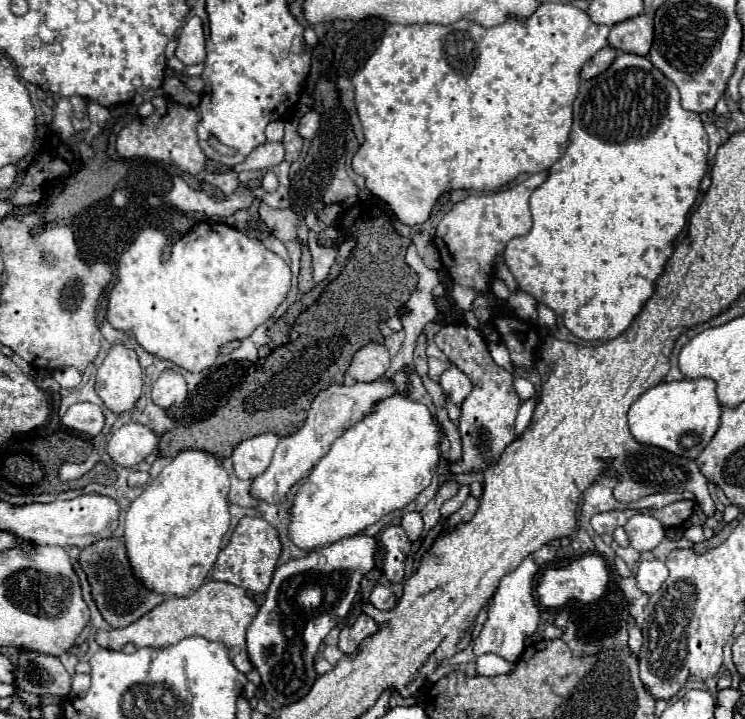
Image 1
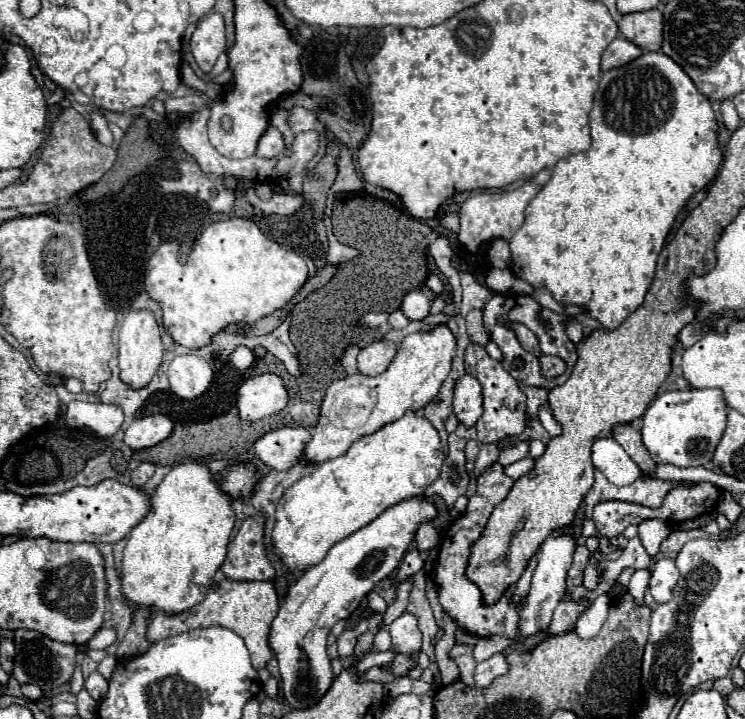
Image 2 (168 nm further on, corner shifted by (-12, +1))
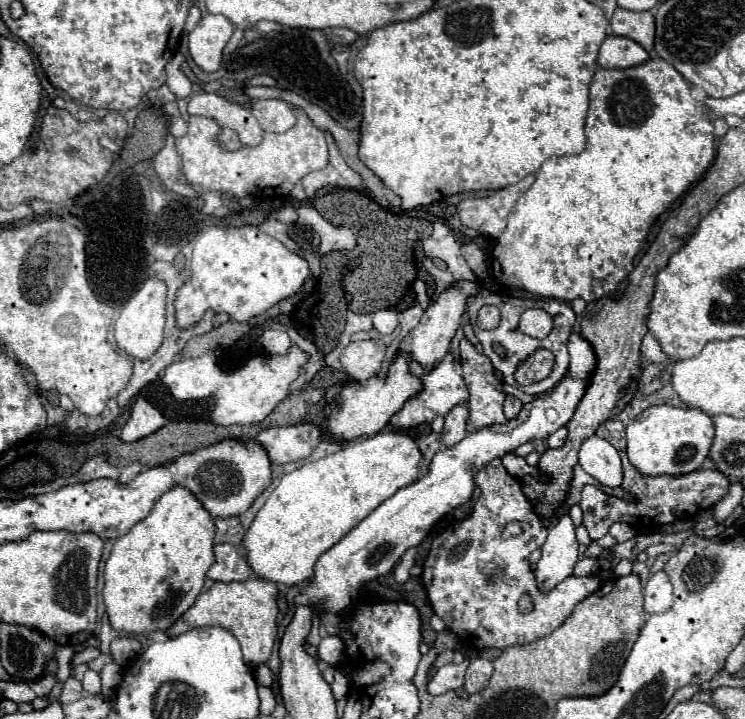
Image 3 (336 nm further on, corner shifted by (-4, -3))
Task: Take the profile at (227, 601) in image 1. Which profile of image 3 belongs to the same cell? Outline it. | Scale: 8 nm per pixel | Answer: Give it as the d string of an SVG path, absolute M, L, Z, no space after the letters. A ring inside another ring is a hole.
M250 577L242 583L214 583L214 587L206 593L200 593L196 603L166 631L168 637L182 635L194 627L210 627L218 625L228 629L240 643L242 653L244 653L244 663L252 669L268 661L274 641L278 637L276 629L276 615L278 615L278 587L272 581L260 579L260 577Z

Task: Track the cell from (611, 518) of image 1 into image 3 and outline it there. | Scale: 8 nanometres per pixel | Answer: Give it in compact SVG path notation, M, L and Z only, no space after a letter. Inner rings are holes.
M604 421L600 425L600 431L596 431L596 435L604 437L606 441L610 441L622 457L622 465L624 465L624 481L622 487L626 491L630 491L632 495L636 495L636 503L628 503L624 499L618 497L610 497L604 491L600 491L594 485L586 485L582 491L582 501L580 501L580 509L584 513L584 527L588 529L588 535L592 541L598 541L600 537L604 537L610 529L612 523L630 523L632 527L638 529L638 533L648 533L650 527L656 525L664 525L664 523L672 523L684 515L696 515L704 509L710 509L712 505L716 505L726 493L728 493L728 479L724 475L720 475L720 471L694 471L688 475L680 475L680 477L672 477L672 475L642 475L630 461L626 455L626 439L624 439L624 425L620 421Z

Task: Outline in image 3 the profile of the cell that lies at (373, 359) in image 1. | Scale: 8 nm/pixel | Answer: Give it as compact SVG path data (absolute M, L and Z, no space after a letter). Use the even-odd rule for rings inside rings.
M356 341L350 343L344 351L342 351L342 365L344 371L354 379L354 381L366 381L374 375L378 375L382 361L386 355L386 345L382 341Z

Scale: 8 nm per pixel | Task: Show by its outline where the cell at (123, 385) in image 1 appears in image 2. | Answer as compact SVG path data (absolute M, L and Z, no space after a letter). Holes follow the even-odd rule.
M148 309L126 311L122 327L120 327L120 357L118 357L122 381L126 381L134 389L144 387L158 371L162 355L164 355L164 345L160 339L160 325L158 325L154 313Z

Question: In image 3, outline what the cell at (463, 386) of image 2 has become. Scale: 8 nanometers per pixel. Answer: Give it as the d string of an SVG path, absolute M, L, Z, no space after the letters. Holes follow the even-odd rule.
M460 403L456 407L450 409L450 413L446 415L446 423L442 429L442 441L452 447L456 443L460 443L460 439L464 439L466 435L466 421L468 421L468 403Z

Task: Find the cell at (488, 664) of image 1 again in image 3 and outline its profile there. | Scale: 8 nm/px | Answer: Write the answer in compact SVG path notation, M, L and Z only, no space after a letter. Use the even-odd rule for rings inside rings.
M482 657L474 659L474 661L468 665L468 669L466 669L464 689L466 689L468 693L478 693L478 691L482 691L482 689L488 685L488 681L490 681L492 671L494 671L492 661L482 659Z

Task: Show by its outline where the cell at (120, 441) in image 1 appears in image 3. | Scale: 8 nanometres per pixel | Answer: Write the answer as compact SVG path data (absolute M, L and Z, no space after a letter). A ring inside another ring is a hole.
M136 399L134 405L132 405L130 421L124 425L120 439L124 443L140 441L140 439L152 435L154 431L158 431L164 423L166 421L156 407L152 407L146 399Z

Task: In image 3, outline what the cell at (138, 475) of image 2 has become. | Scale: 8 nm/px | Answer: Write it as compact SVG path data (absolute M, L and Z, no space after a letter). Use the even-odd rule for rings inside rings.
M130 463L128 467L124 467L122 469L122 473L120 473L120 483L130 483L138 473L142 473L144 471L144 465L142 463Z

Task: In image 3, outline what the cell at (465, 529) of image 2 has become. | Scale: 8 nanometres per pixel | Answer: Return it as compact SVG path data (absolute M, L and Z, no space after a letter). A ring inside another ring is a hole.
M494 459L474 473L474 483L482 493L472 507L470 517L458 521L442 533L440 547L430 547L428 559L424 561L422 583L426 587L427 597L434 613L460 637L466 647L506 649L512 645L532 643L556 631L572 615L580 601L596 593L600 579L596 575L572 575L550 593L540 593L536 589L528 555L534 549L540 549L540 543L546 541L548 531L532 513L532 505L522 495L518 479L506 473L500 459ZM510 521L520 521L522 533L512 539L504 539L502 531ZM524 593L528 593L534 603L534 609L528 613L518 609L518 601Z

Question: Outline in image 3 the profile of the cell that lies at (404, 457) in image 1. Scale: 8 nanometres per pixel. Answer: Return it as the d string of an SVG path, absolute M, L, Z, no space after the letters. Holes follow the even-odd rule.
M386 429L374 437L344 445L338 453L302 465L296 471L284 475L278 487L268 497L268 501L264 503L264 507L258 511L248 533L244 535L248 565L258 577L284 583L288 587L308 581L312 577L312 567L316 559L324 551L338 543L348 531L352 531L364 517L368 517L380 503L392 497L398 489L412 485L420 477L420 461L422 453L410 435Z

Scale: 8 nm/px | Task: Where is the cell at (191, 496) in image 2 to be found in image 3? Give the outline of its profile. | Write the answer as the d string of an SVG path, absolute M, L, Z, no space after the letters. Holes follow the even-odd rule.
M180 485L168 489L150 515L114 541L104 567L104 603L112 629L150 633L168 629L200 595L206 571L214 563L216 525L196 495Z

